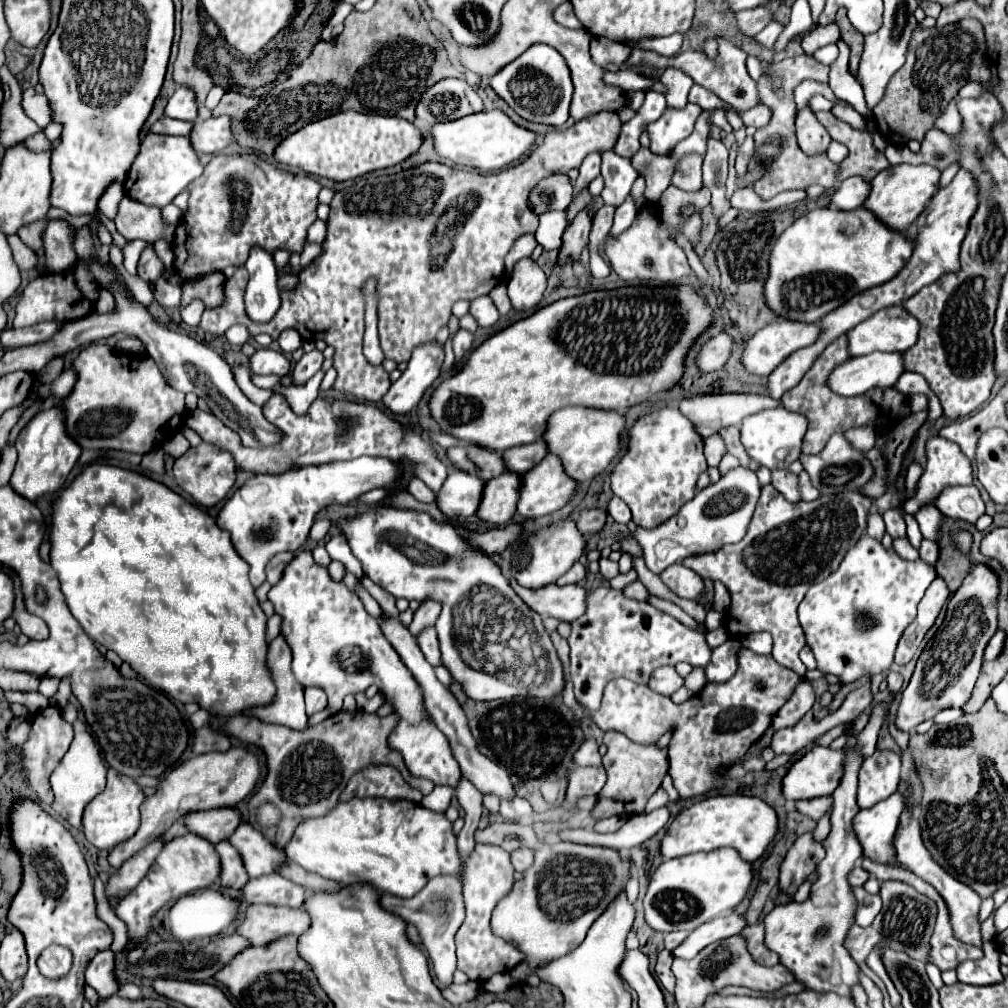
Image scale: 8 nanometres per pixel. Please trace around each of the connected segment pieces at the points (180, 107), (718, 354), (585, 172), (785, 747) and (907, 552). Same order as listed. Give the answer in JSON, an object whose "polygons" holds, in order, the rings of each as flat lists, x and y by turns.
{"polygons":[[[179,86,165,106,165,116,175,118,175,120,195,122,197,120,197,102,195,102,193,90]],[[723,332,709,338,697,354,697,368,701,372,711,372,711,368,723,368,725,360,731,354,731,346,733,346,731,338]],[[591,152,591,154,583,160,583,164,581,164,581,168,579,168,579,178,577,178,577,182,575,182,575,192,579,192,579,190,583,190,585,186,589,186,589,182,591,182,595,176,599,176,599,168,601,168,601,154,599,154,599,152]],[[807,712,793,728,783,728,773,734,773,742,770,748,773,748,775,754,793,754,803,746,813,744,815,738,819,738,823,732,827,732,831,726,837,726,839,720,821,720,815,722,813,714]],[[895,538,895,540,893,540,893,548,895,548,903,558,907,558,907,560,919,558,919,554,917,554,917,550,911,546,909,538]]]}

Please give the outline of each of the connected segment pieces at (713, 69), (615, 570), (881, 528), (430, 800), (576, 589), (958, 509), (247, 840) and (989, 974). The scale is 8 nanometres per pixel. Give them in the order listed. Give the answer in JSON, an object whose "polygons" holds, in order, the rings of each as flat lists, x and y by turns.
{"polygons":[[[719,38,717,42,719,42,719,56,715,60,709,60,703,52,681,52,681,54,677,54,673,58,667,58,667,56,661,56,661,54,657,54,653,50,631,48,631,54,629,54,625,66,645,66,645,68,657,68,657,70,679,68,687,76,691,76,695,84,715,92,721,100,729,102,739,112,757,106,757,102,755,102,755,80,747,74,747,68,745,68,747,54,741,48,735,48,731,42,727,42,723,38]],[[601,558,601,560,599,560,599,566,601,566,601,574,603,574,607,580,611,580,611,578,615,578,615,576,619,574,619,564,613,562,613,560,609,560,609,558]],[[869,514,867,518,867,534,871,534,873,538,883,538,883,532,885,532,885,524,883,524,883,516,881,514]],[[435,786,433,792,421,800,421,804,427,806,429,810,445,812,449,808,449,804,451,804,451,798,453,798,453,788,449,788,449,786]],[[509,576,509,582,511,582,511,588,517,592,517,596,541,616,553,616,563,622,573,622,585,610,587,592,577,584,569,584,569,586,549,584,549,586,531,590,531,588,519,586,513,576]],[[973,484,943,488,935,500,935,506,947,516,967,522,975,522,981,514,985,514,985,504]],[[251,824,237,826,227,842,237,848,249,878,271,874,275,872,275,866,287,860,285,852,275,850,275,846,271,846,271,842,267,842,267,838,263,838]],[[985,942,983,952,985,952,985,956,981,960,965,960,955,968,959,982,963,982,963,984,997,984,997,982,1001,982,997,946,993,942]]]}

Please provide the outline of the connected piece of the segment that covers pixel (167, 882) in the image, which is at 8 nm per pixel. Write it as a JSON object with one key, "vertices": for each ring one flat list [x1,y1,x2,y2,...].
{"vertices":[[193,834,173,838,165,844,161,854,149,868,147,876,131,894,123,896,117,906,117,916,127,924,131,940,147,936,147,932,151,930,151,916,169,900,177,900,189,892,209,888,215,882,215,878,219,876,219,856,213,848,215,846,211,842,207,842,205,838,195,838]]}

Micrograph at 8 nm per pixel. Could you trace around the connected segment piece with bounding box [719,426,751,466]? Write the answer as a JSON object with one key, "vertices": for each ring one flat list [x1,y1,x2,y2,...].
{"vertices":[[737,426,723,428,723,430,719,430,719,436,725,440,727,450,729,450,733,456,737,456,743,466,749,466,751,458,747,458,747,452,743,450,743,446,741,446,741,442,739,442,739,428,737,428]]}

